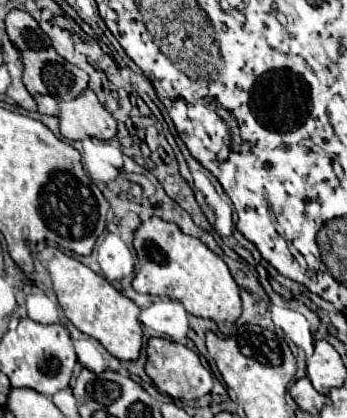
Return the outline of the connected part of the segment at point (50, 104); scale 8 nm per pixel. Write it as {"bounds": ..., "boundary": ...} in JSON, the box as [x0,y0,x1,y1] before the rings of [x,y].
{"bounds":[36,95,58,117],"boundary":[[[36,95],[36,103],[38,103],[38,111],[40,113],[58,117],[58,101],[52,99],[50,95]]]}

